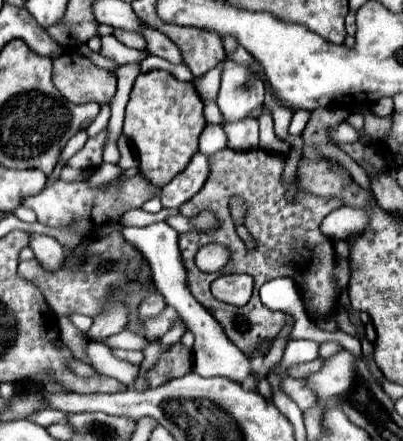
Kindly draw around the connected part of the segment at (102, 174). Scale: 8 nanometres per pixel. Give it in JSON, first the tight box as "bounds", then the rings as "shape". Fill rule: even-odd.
{"bounds":[87,164,123,188],"shape":[[[101,164],[99,168],[95,168],[95,170],[91,172],[91,176],[87,178],[87,182],[89,182],[91,188],[99,188],[99,186],[115,180],[121,172],[123,172],[123,170],[117,168],[117,166],[113,166],[113,164]]]}

